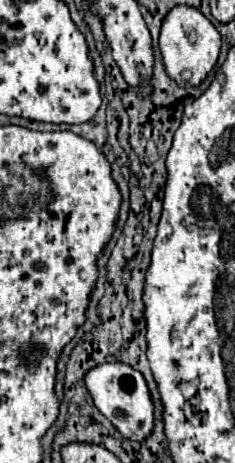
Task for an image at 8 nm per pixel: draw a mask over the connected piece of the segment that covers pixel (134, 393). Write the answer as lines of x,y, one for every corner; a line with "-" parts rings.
125,362
97,364
85,374
85,386
99,412
129,440
145,440
153,432
153,402
141,372

